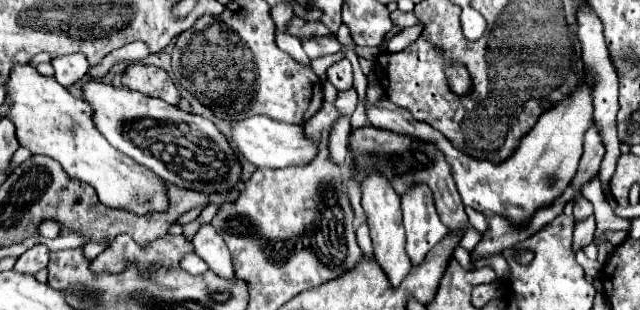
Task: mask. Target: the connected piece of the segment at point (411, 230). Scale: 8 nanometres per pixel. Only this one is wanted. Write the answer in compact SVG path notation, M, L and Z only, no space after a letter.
M415 184L401 196L401 210L407 232L407 254L417 266L423 262L429 248L441 242L449 230L441 224L433 192L425 184Z

